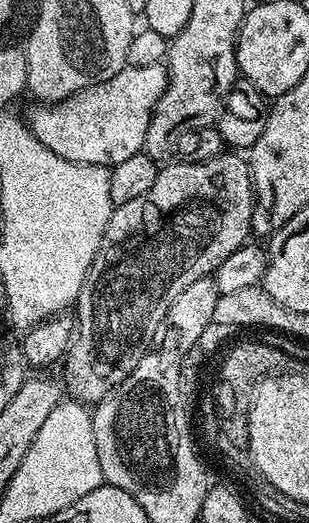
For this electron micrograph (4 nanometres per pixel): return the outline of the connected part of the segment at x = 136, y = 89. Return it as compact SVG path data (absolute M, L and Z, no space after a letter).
M149 64L147 68L127 65L118 76L110 76L110 80L78 90L60 102L36 104L26 114L26 121L33 136L42 140L50 152L58 152L58 156L71 162L111 168L143 151L152 110L162 92L166 92L167 83L167 65Z

